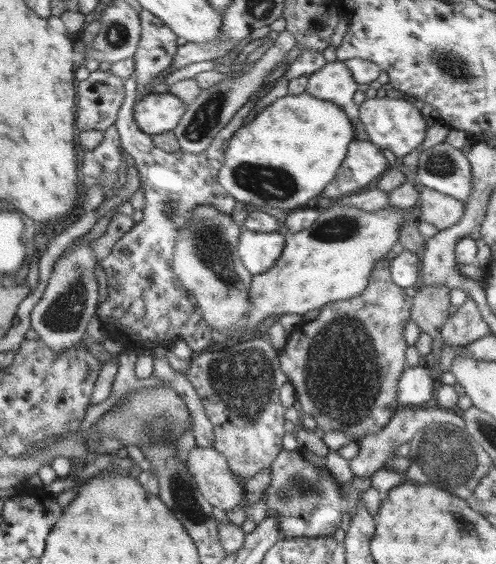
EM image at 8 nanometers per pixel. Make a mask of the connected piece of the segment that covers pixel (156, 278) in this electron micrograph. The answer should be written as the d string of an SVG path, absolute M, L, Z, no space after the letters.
M132 74L128 80L124 81L126 97L124 97L124 101L122 101L118 109L115 125L120 136L120 146L134 158L134 164L136 164L138 174L141 176L142 186L140 187L142 187L144 192L145 206L142 209L142 219L135 223L129 232L120 237L113 245L112 250L110 250L110 254L99 262L107 276L109 296L98 306L97 313L103 329L107 331L108 339L110 339L110 336L124 337L124 342L122 338L114 338L114 340L118 340L118 343L123 343L126 351L132 348L137 353L142 352L146 349L147 341L159 341L158 346L169 348L176 337L184 340L193 353L205 351L208 347L211 341L212 329L204 321L201 313L195 309L195 305L190 302L184 284L174 274L172 261L174 261L174 243L176 243L176 237L178 237L178 227L186 225L186 221L192 217L192 211L194 211L196 205L210 204L224 213L233 214L237 200L230 196L218 182L219 170L224 165L224 151L226 151L232 138L232 133L243 126L242 122L248 116L248 113L254 109L256 102L262 100L278 80L280 80L280 77L268 83L268 85L264 85L256 96L254 95L250 101L246 102L234 114L230 123L212 139L210 148L206 152L202 152L202 154L190 154L190 152L184 152L184 150L176 153L166 152L159 149L153 143L151 136L142 132L142 129L138 127L134 119L134 106L136 106L137 100L140 98L136 78Z

